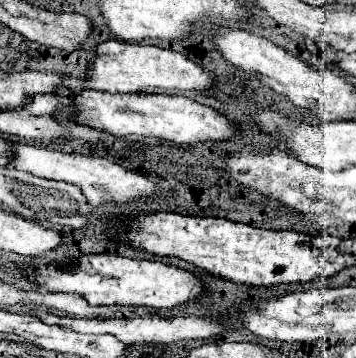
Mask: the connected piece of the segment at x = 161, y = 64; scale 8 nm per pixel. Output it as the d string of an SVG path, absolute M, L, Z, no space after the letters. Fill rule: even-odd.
M118 39L102 41L96 45L96 53L92 61L84 69L84 77L78 77L84 89L120 93L120 91L144 91L148 87L158 89L208 89L214 85L214 79L208 71L198 67L194 61L184 55L160 47L146 47L140 43L126 43Z

